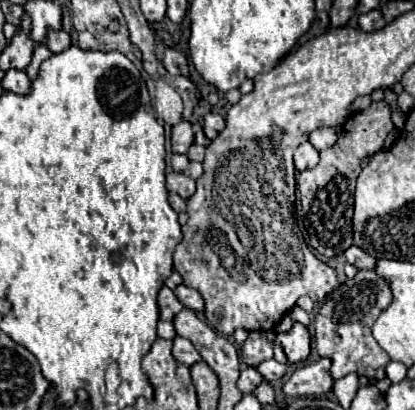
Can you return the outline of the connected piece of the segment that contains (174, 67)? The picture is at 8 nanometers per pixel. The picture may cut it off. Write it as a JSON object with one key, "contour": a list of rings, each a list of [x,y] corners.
{"contour":[[[166,49],[162,63],[170,75],[188,75],[188,61],[176,49]]]}

